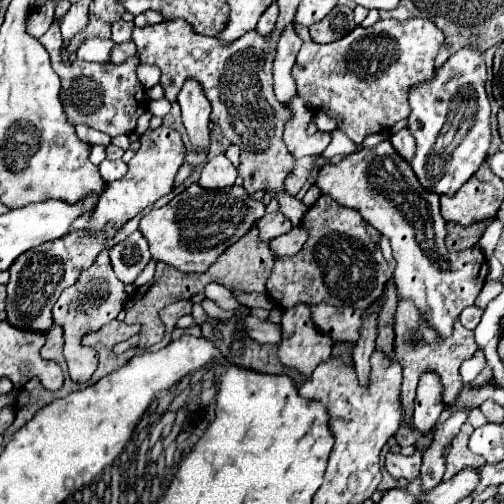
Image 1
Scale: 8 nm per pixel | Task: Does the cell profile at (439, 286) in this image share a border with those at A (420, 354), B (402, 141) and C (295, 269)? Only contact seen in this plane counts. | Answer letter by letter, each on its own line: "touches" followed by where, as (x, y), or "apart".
A: touches (425, 320)
B: touches (397, 152)
C: touches (355, 210)

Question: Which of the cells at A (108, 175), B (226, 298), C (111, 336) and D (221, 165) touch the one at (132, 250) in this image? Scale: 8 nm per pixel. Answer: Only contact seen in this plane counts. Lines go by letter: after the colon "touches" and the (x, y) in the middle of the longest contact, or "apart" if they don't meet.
A: apart
B: apart
C: apart
D: apart

